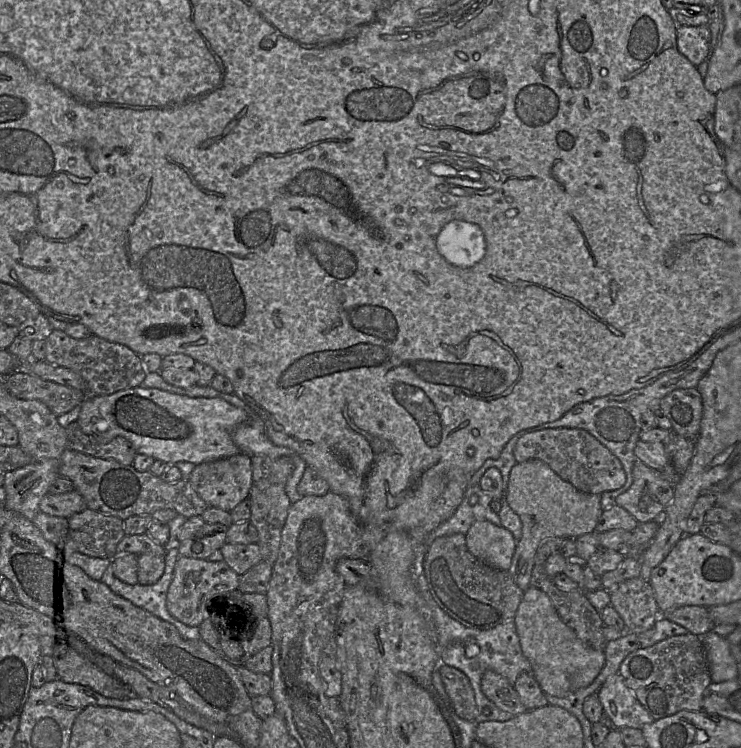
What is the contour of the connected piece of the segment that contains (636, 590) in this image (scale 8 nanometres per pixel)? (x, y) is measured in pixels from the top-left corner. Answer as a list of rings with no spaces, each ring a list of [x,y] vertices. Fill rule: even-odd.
[[[641,577],[622,582],[609,595],[612,606],[625,623],[626,631],[645,632],[660,617],[654,590],[650,582]]]

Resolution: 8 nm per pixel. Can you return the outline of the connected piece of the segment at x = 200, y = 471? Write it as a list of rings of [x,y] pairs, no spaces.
[[[240,453],[198,465],[194,468],[189,482],[193,490],[209,507],[231,512],[239,503],[249,498],[252,485],[251,457]]]

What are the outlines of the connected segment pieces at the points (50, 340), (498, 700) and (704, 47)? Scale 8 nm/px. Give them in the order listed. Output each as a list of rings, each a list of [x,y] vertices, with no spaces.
[[[53,330],[45,342],[45,361],[79,374],[85,381],[89,396],[110,395],[121,390],[139,387],[147,374],[143,369],[141,356],[124,345],[109,342],[98,336],[74,339],[63,331]]]
[[[486,670],[483,673],[481,689],[485,696],[501,710],[514,716],[527,711],[514,686],[495,671]]]
[[[708,25],[677,27],[677,47],[694,66],[701,64],[708,55],[711,32]]]

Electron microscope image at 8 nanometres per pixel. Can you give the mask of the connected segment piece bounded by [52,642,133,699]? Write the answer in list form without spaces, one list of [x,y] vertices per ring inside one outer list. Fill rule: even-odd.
[[[57,642],[52,658],[60,679],[65,682],[88,686],[108,698],[127,699],[133,695],[127,685],[68,644]]]

